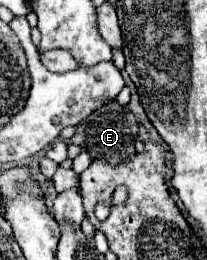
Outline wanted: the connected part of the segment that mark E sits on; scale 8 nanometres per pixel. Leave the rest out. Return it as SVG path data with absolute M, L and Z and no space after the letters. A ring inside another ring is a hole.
M109 102L87 118L89 126L85 128L87 138L83 148L91 154L93 160L103 158L111 164L135 154L133 140L137 138L139 124L127 106Z

